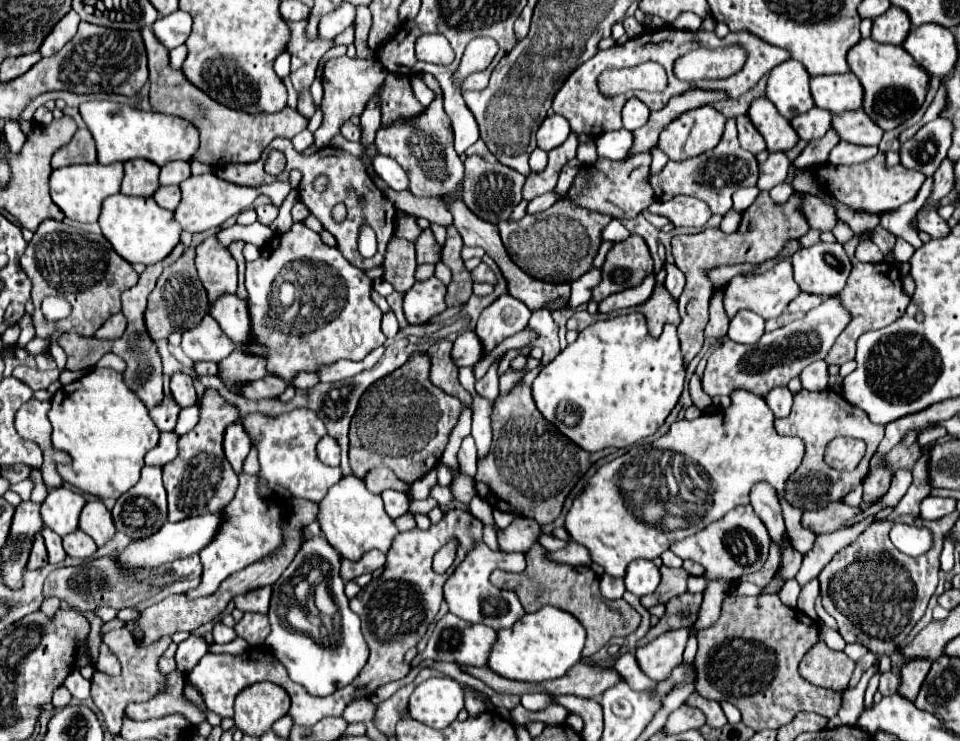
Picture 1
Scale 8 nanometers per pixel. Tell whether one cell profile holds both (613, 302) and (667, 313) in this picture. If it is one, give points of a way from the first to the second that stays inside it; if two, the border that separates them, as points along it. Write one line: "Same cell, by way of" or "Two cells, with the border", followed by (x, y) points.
Two cells, with the border (632, 310), (635, 306), (641, 305), (642, 303), (645, 303), (646, 301), (648, 301), (648, 299), (650, 299), (652, 293), (654, 292), (656, 284)

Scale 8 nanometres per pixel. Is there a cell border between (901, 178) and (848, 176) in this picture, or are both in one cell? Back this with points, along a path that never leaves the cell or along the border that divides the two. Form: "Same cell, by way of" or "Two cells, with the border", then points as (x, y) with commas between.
Same cell, by way of (855, 178)

